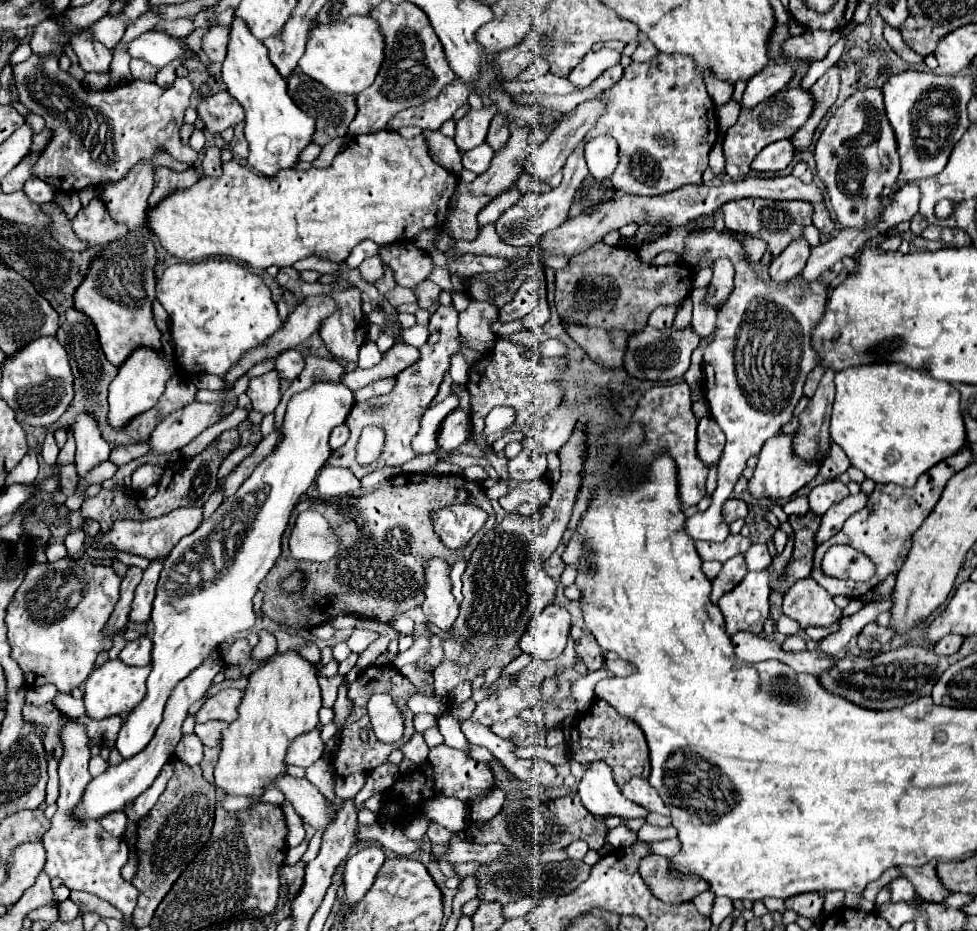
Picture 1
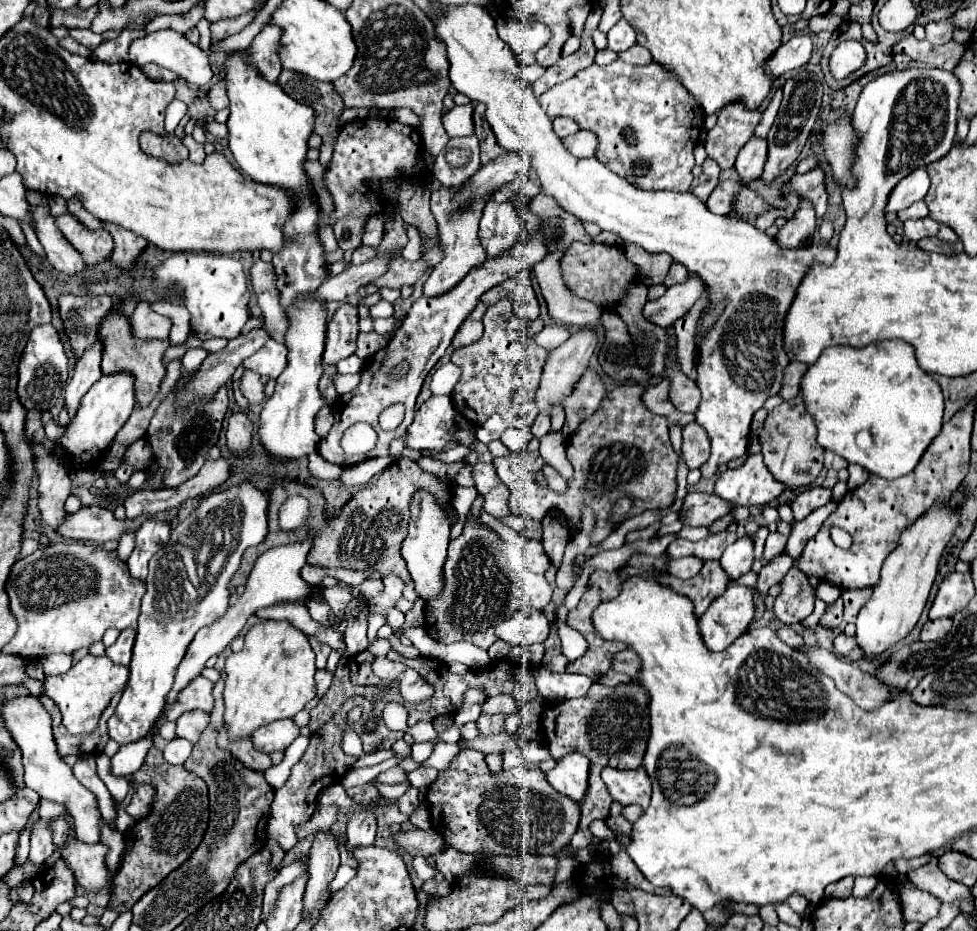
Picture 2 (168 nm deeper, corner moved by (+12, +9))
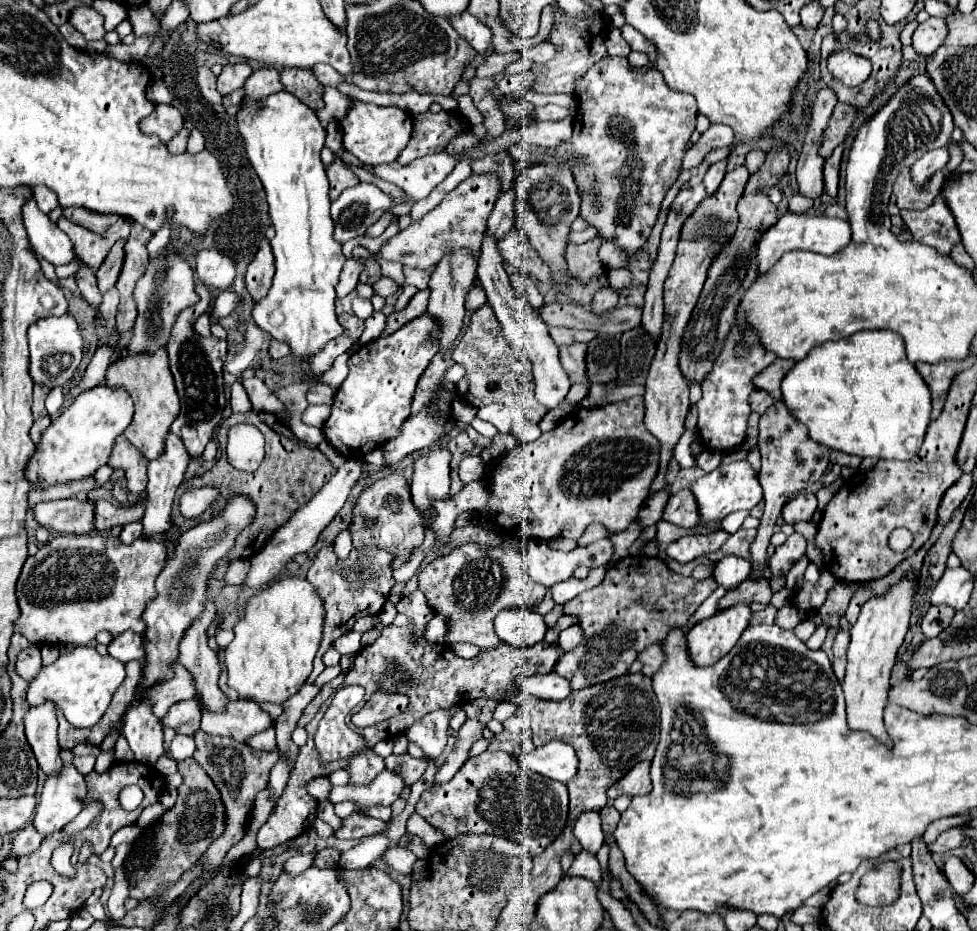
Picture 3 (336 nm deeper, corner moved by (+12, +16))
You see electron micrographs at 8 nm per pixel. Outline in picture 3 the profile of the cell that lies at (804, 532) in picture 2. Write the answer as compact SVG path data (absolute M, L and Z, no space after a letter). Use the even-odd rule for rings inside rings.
M793 534L787 538L787 542L783 546L779 546L775 550L775 554L769 558L769 570L773 576L779 574L787 574L791 570L791 566L805 554L805 538L801 534Z

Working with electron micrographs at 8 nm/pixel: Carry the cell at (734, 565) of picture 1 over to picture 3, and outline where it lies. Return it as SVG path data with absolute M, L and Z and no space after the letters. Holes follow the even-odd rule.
M627 556L623 560L619 560L617 564L613 564L603 582L591 590L581 592L579 596L575 596L571 602L567 602L565 606L573 606L575 614L581 620L581 630L583 630L583 642L565 652L557 664L553 666L553 672L567 678L571 684L571 692L587 688L587 686L595 686L595 684L603 684L609 682L613 678L619 678L623 674L629 672L629 666L635 662L635 658L651 644L659 644L665 640L665 636L675 628L675 626L683 626L693 612L703 604L703 600L707 596L713 594L713 590L717 588L713 578L705 578L705 580L691 580L691 594L681 596L679 594L679 574L671 572L665 562L661 558L649 558L649 556Z

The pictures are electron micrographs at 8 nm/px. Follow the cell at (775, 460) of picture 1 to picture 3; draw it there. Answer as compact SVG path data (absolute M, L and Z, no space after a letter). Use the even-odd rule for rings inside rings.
M747 460L733 462L733 464L727 464L727 466L721 464L717 470L709 472L703 478L699 478L697 482L693 482L691 492L695 496L699 518L703 522L723 520L725 516L729 516L731 512L737 512L737 510L751 510L763 498L763 490L761 490L757 472L751 468L751 464Z

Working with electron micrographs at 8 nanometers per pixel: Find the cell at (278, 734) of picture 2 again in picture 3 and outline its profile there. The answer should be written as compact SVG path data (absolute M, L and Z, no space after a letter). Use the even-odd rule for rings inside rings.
M197 698L197 702L201 706L201 730L207 734L229 736L237 742L243 742L249 736L273 726L269 714L263 712L259 704L251 704L247 700L229 702L223 712L209 710L201 698Z

